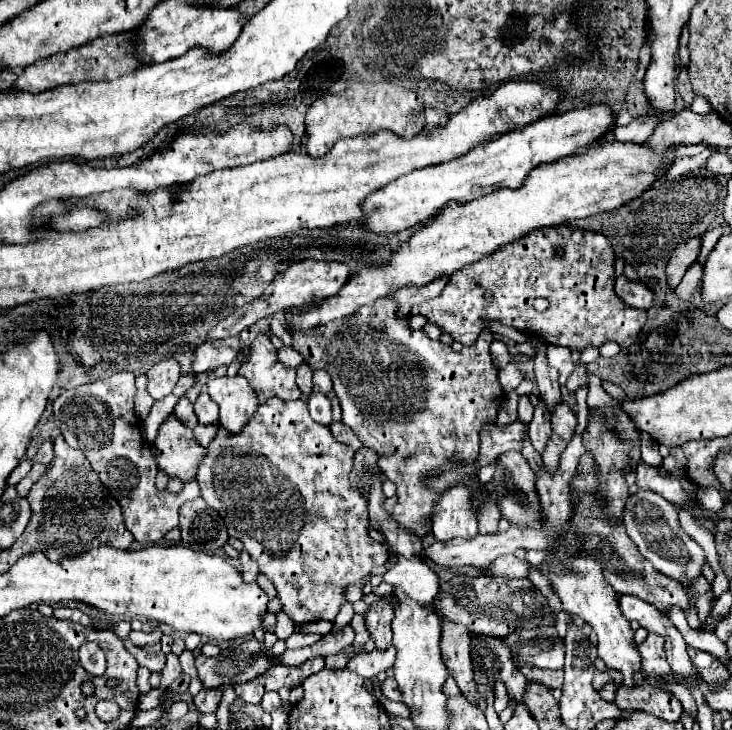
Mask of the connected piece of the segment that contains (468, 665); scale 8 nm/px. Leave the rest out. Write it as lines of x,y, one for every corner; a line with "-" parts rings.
443,619
443,635
441,635
441,651
443,651
443,661
449,669
449,673
453,675
453,679
457,681
459,689
463,691
463,695
473,701
479,703
479,695
477,695
477,685
473,683
473,663
471,663
471,635
465,627
461,627
459,623
447,621

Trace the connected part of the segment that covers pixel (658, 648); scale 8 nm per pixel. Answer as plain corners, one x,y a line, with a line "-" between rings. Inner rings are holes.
649,633
647,639
641,645
637,645
637,651
641,655
643,671
647,671
647,675
657,673
657,675
663,675
667,679
673,679
671,677
671,671
669,671
669,665
667,665
667,659
665,659
663,643
665,641
661,639
661,635

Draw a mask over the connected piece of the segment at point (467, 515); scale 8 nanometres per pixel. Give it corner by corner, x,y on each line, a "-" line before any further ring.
451,485
441,493
433,507
431,529
437,541
477,535
473,491
467,485

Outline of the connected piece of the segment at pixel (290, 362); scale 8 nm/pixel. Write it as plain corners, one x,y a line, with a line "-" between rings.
293,347
279,349
279,359
285,367
291,367
291,369
297,369
303,363
303,355
299,351
295,351

